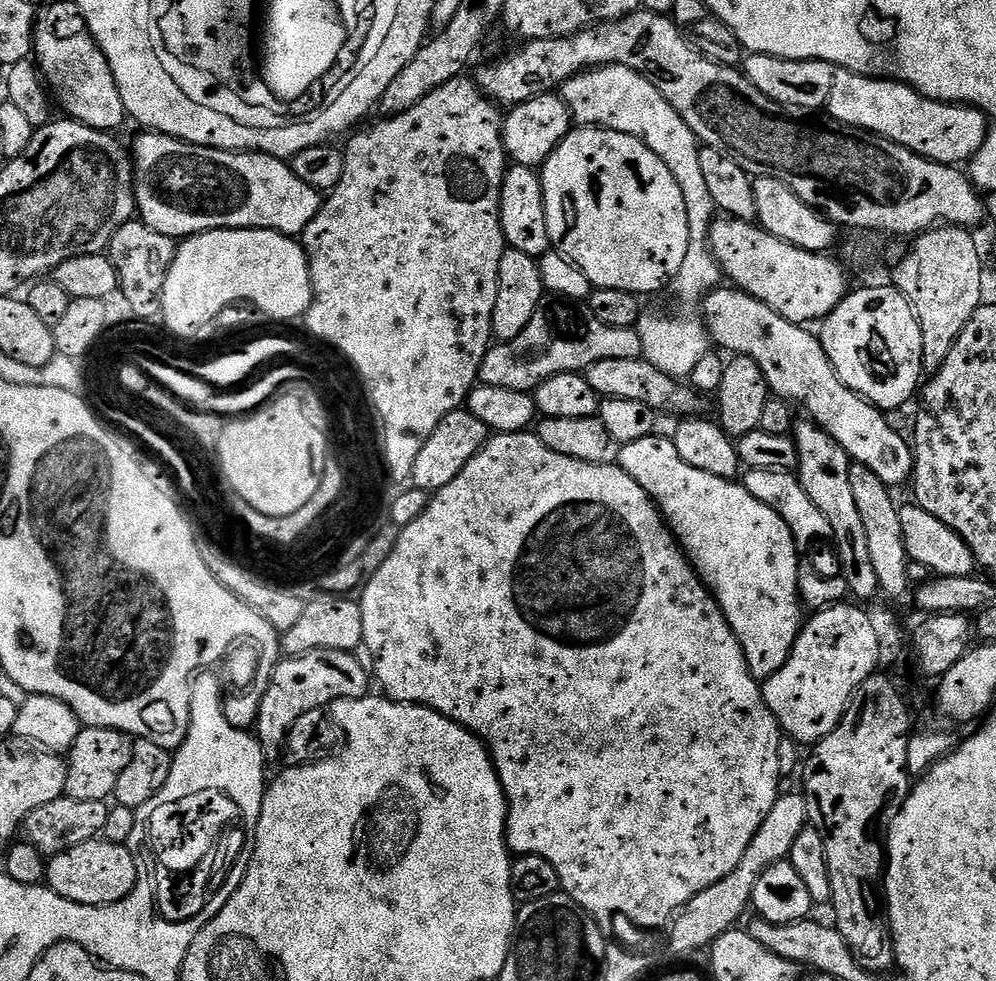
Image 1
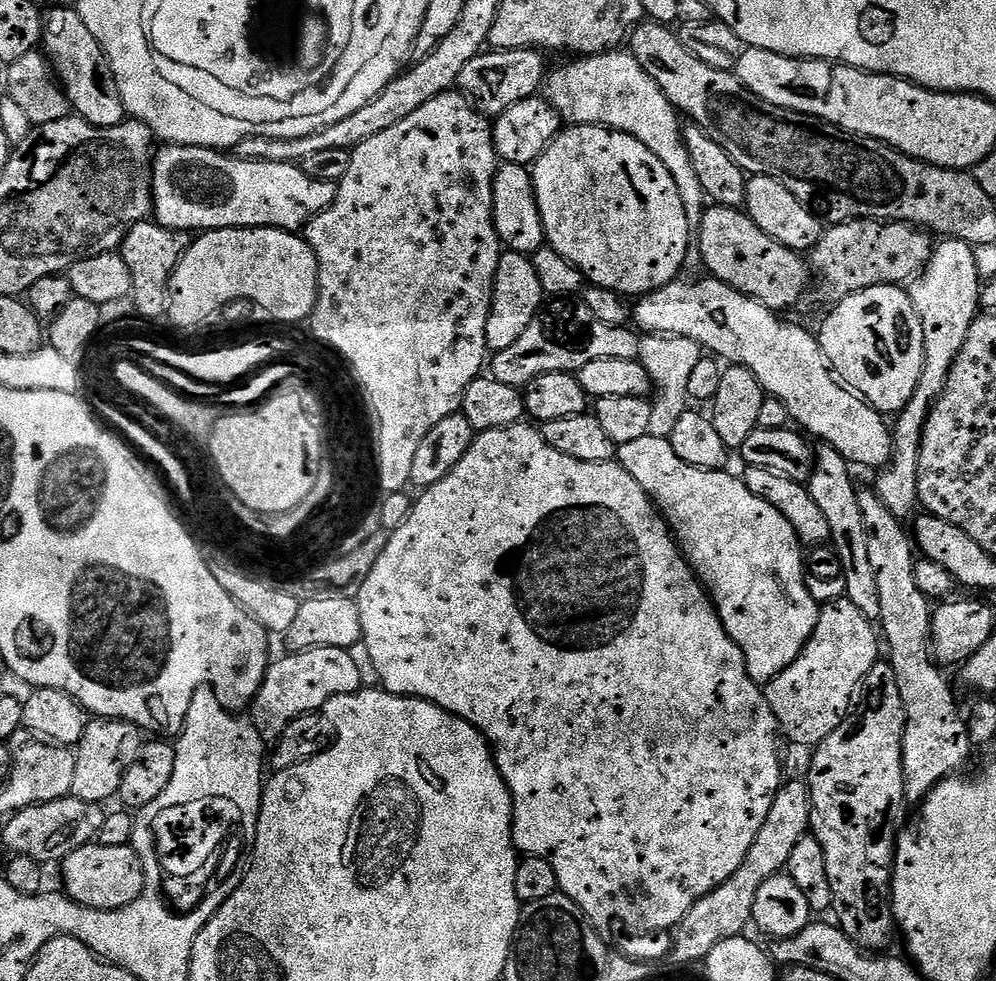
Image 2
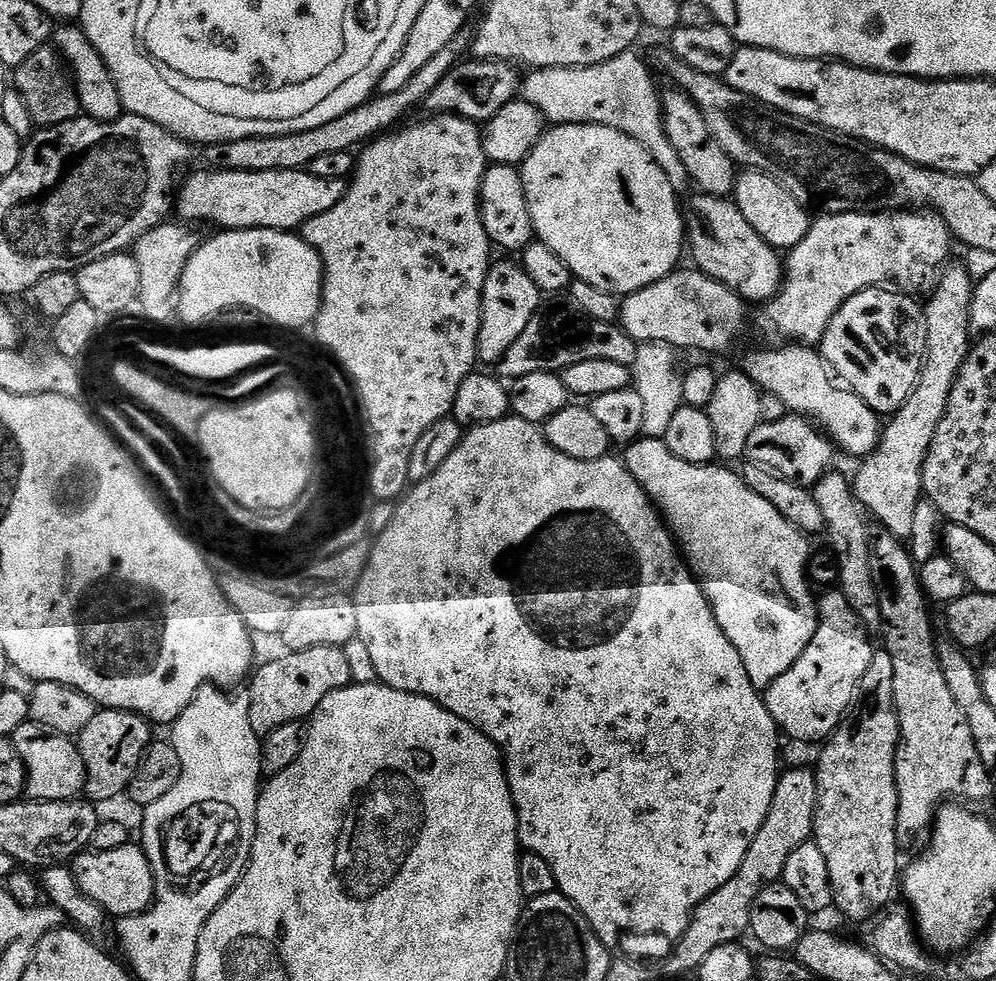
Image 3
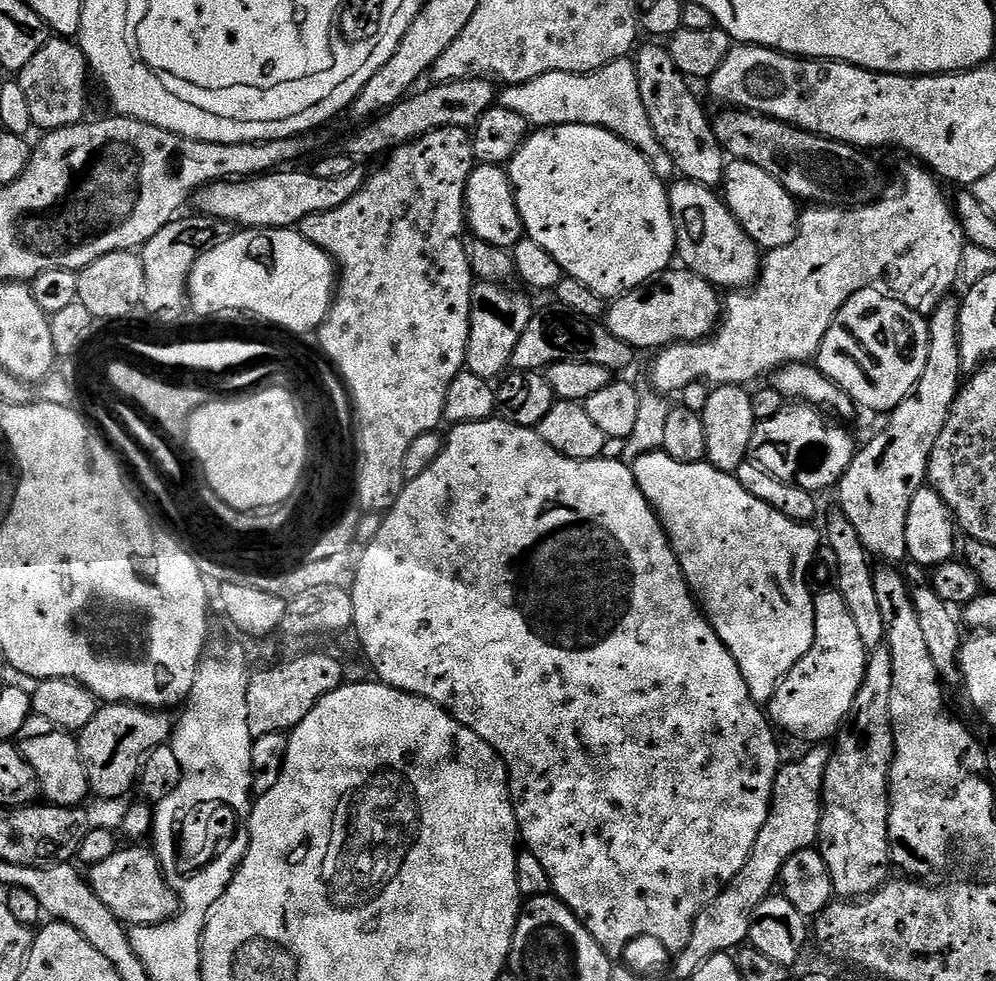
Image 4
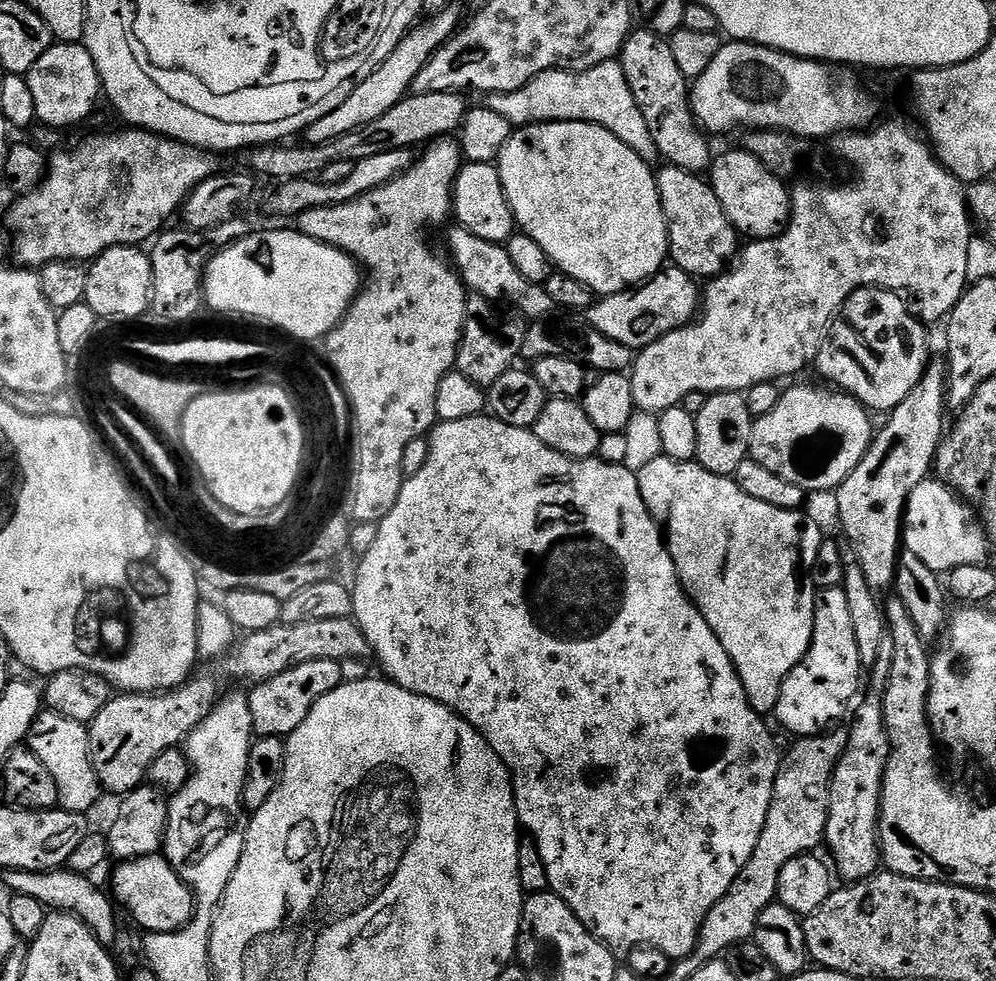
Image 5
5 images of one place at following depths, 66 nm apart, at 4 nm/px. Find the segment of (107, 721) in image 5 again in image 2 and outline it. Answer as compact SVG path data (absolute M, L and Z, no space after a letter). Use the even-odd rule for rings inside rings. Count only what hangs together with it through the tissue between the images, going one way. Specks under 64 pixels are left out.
M103 718L89 719L86 730L79 744L75 745L76 766L74 768L74 786L71 795L82 802L103 805L117 795L122 786L122 780L134 766L134 758L146 743L145 733L125 720L105 720Z

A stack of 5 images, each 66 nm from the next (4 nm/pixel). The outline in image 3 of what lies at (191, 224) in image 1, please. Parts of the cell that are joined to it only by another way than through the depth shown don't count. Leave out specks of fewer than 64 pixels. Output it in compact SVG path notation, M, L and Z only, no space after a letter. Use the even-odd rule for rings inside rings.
M208 168L203 171L189 171L189 176L183 177L174 196L174 212L180 215L177 217L181 221L217 224L220 230L275 228L278 232L287 232L303 229L310 218L334 210L349 186L347 179L318 178L306 170L243 172Z

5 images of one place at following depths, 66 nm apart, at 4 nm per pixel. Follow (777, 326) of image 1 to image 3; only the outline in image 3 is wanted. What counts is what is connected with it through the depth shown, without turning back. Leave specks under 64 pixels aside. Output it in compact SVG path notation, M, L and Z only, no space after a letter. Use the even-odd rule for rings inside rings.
M687 267L623 297L618 323L640 344L671 344L677 350L697 348L700 352L724 352L744 328L745 301L705 272ZM792 342L767 350L769 352L754 353L746 365L748 377L760 387L761 393L774 394L774 398L786 402L789 413L805 417L826 430L828 439L839 451L841 448L863 458L876 449L882 431L881 417L858 393L837 383L815 347Z

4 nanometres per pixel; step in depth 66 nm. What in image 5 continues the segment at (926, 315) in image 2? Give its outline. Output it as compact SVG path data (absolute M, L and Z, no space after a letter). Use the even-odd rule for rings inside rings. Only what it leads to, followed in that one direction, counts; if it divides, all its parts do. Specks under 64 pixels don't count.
M929 359L928 367L924 370L924 376L902 398L898 407L893 408L884 429L877 431L872 438L872 445L866 450L862 462L858 462L856 469L835 489L836 508L840 511L840 528L852 547L854 563L862 566L862 574L866 576L866 582L870 584L873 592L883 594L891 589L896 582L896 567L902 551L902 533L904 530L904 511L908 505L910 494L922 481L929 479L936 462L936 451L940 448L940 441L946 435L946 423L944 424L944 412L948 402L948 365L943 359Z

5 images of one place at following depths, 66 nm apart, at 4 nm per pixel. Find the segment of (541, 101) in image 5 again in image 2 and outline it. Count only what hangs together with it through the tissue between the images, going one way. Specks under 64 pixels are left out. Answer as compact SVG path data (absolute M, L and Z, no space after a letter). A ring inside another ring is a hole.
M609 50L573 61L557 72L549 71L546 76L546 99L554 106L561 121L572 126L596 124L600 128L611 128L613 132L638 138L638 142L642 142L642 146L646 146L646 150L650 150L650 154L670 170L670 178L674 178L674 186L678 186L682 206L686 206L689 229L699 229L706 207L702 182L698 182L698 173L690 163L681 117L666 94L662 94L658 82L638 66L628 50Z

